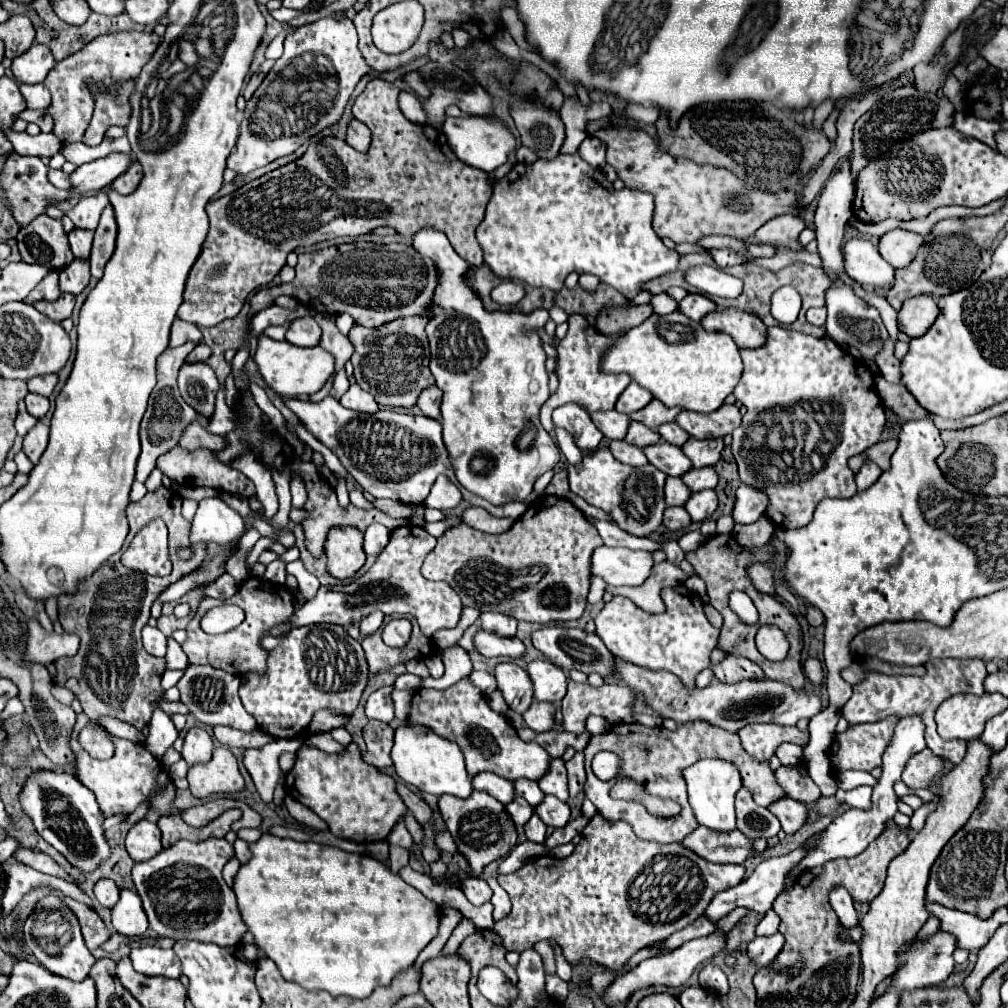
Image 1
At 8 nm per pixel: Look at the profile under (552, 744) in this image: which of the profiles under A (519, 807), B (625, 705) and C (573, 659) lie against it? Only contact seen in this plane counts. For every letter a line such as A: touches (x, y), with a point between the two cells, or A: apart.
A: apart
B: touches (572, 732)
C: apart

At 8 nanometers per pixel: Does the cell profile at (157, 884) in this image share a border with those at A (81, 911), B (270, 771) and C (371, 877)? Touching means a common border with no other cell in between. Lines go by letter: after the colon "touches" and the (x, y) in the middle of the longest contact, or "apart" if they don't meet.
A: apart
B: apart
C: touches (239, 910)

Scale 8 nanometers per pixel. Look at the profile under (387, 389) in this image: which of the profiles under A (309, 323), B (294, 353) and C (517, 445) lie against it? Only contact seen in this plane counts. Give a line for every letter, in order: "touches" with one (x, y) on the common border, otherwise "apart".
A: apart
B: apart
C: touches (429, 347)

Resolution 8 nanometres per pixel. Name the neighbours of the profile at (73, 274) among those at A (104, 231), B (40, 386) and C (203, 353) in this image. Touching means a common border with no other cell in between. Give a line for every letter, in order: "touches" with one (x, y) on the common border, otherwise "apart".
A: touches (89, 268)
B: apart
C: apart

